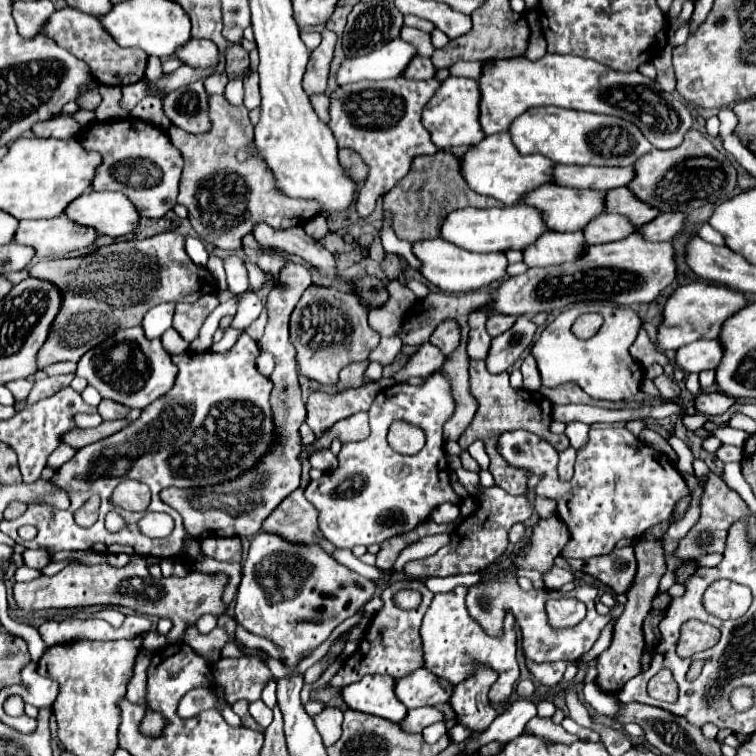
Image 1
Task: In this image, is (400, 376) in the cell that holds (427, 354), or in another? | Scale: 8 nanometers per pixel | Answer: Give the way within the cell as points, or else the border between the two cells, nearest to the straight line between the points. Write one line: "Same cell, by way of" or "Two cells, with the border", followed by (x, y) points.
Same cell, by way of (414, 365)

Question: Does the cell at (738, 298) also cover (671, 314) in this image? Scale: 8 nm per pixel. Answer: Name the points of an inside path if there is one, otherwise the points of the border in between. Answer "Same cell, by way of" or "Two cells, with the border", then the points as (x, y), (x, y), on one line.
Same cell, by way of (683, 299)

